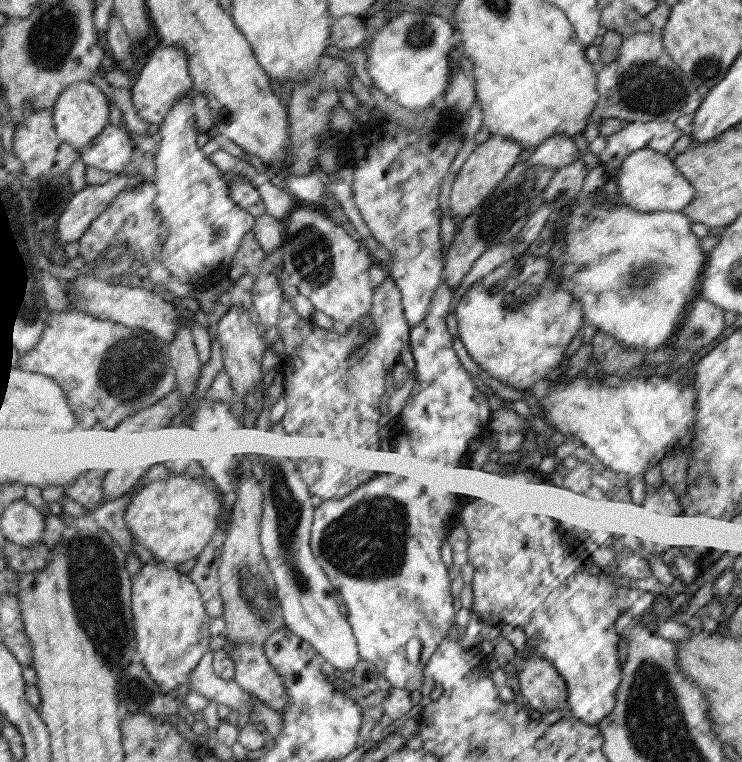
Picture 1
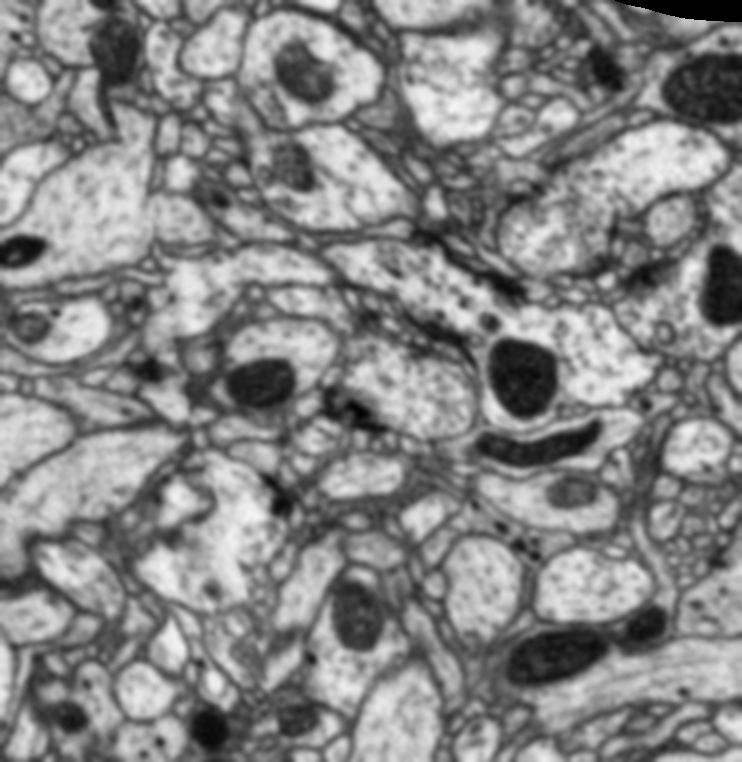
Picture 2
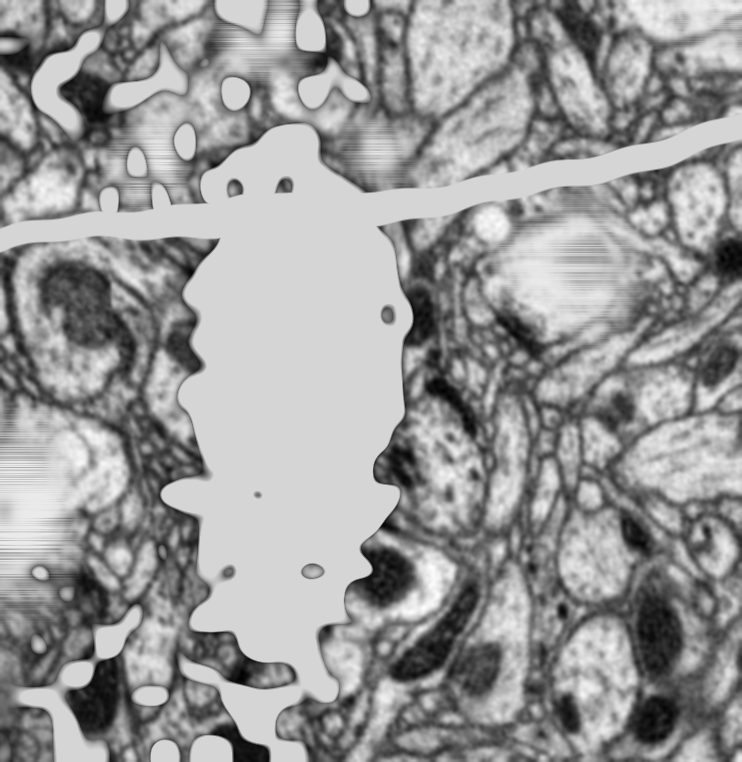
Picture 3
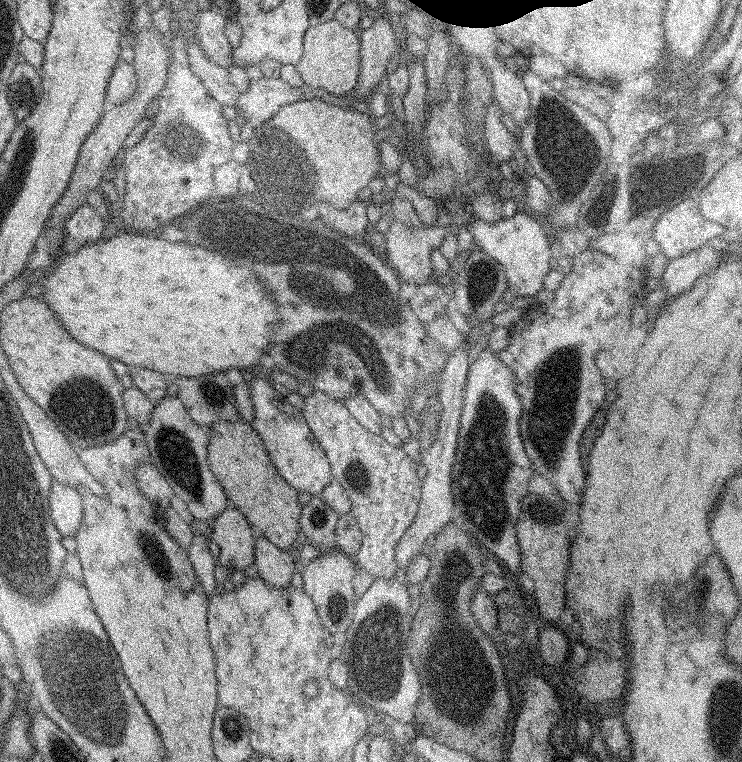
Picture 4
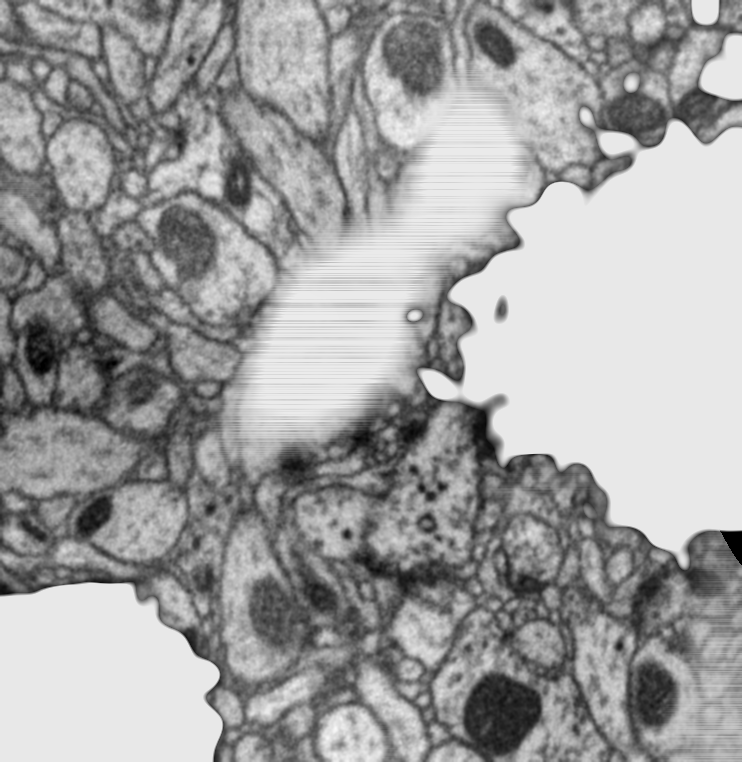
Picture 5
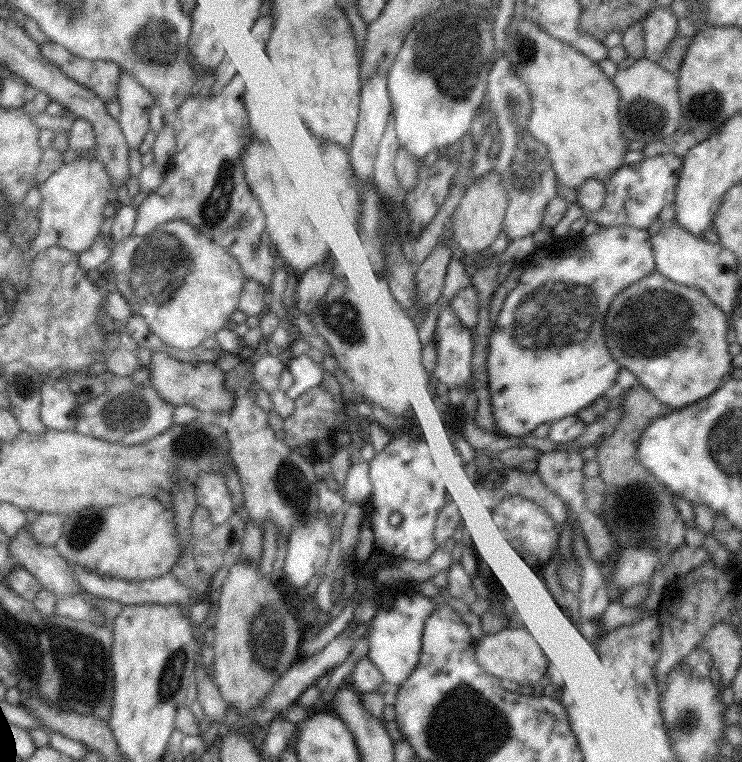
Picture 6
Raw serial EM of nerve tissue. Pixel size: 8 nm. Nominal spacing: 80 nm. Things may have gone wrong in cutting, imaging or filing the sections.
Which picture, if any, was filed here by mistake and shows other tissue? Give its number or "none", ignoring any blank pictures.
4

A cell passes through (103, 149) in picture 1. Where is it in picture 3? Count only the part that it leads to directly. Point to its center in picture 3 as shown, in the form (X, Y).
(653, 215)

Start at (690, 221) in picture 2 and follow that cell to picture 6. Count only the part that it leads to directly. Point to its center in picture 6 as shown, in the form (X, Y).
(517, 656)

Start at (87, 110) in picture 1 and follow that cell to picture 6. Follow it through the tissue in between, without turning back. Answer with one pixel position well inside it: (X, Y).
(75, 197)

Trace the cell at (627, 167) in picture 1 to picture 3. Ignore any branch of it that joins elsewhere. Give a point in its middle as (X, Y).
(50, 189)

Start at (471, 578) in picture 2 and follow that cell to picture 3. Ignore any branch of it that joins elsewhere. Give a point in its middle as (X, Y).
(598, 557)

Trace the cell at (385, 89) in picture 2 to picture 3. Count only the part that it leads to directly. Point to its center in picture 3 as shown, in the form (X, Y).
(111, 408)

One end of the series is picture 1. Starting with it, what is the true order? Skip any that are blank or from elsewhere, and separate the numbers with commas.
1, 2, 3, 5, 6

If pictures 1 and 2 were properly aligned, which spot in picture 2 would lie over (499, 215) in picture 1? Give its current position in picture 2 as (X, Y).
(211, 195)

